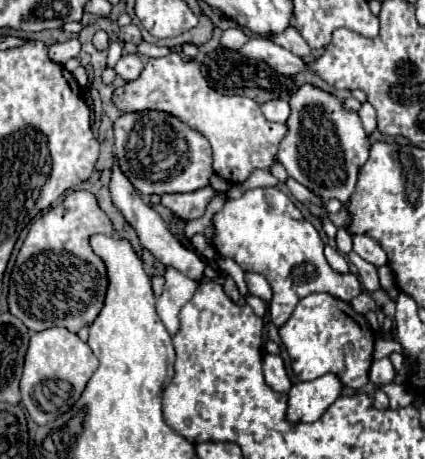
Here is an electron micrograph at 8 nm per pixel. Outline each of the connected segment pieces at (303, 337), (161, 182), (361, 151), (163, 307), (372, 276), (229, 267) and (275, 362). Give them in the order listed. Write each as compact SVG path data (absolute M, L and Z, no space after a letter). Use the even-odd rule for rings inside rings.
M330 294L304 296L288 322L280 326L280 338L292 358L292 370L300 380L314 380L322 374L334 372L348 388L360 390L368 384L374 332L366 318L354 312L348 302L332 298Z
M156 110L122 114L114 122L116 158L120 170L142 194L176 194L194 192L208 186L212 170L212 150L208 140L190 130L182 120Z
M302 86L290 98L292 114L288 118L288 134L278 150L278 162L286 172L310 188L320 198L338 198L348 202L356 190L360 168L368 160L370 140L356 112L346 112L342 102L314 86Z
M172 266L166 268L164 278L166 278L166 284L164 284L162 296L156 300L156 312L164 322L164 326L168 328L168 332L174 336L178 330L180 308L192 298L198 284Z
M350 252L348 258L358 268L358 276L362 278L362 286L366 288L366 292L376 292L380 288L380 284L378 284L378 272L376 272L374 264L364 262L356 252Z
M216 256L216 258L214 258L214 264L216 264L220 270L228 272L228 274L234 278L234 282L238 284L238 290L240 290L240 294L242 294L242 296L246 296L246 294L248 294L248 288L246 288L246 282L244 282L244 272L242 272L242 268L240 268L232 258Z
M264 354L262 358L262 368L264 368L264 376L266 376L266 384L276 390L276 392L288 392L292 382L286 374L284 362L280 358L280 354Z

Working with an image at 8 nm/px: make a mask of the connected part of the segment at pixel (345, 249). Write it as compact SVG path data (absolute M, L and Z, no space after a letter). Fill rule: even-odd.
M342 226L336 232L336 246L338 246L338 250L342 254L348 254L352 250L352 238L350 238L350 234Z

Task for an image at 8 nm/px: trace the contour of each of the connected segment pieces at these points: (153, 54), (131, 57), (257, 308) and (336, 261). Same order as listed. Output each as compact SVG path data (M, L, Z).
M142 42L138 46L138 52L144 54L144 56L150 56L150 58L158 58L158 56L166 56L170 52L170 48L166 46L154 46L154 44L148 44L148 42Z
M124 54L124 56L116 62L116 66L114 66L116 74L122 76L126 82L128 82L128 80L134 80L134 78L142 72L142 68L144 68L144 64L142 64L142 60L138 58L138 54Z
M248 294L245 297L246 303L254 310L255 314L264 317L267 312L267 304L260 298Z
M326 244L326 246L324 246L324 254L326 254L326 260L330 262L330 266L332 266L334 270L338 270L338 272L348 272L348 262L346 262L346 258L344 258L336 248L332 248L330 244Z

